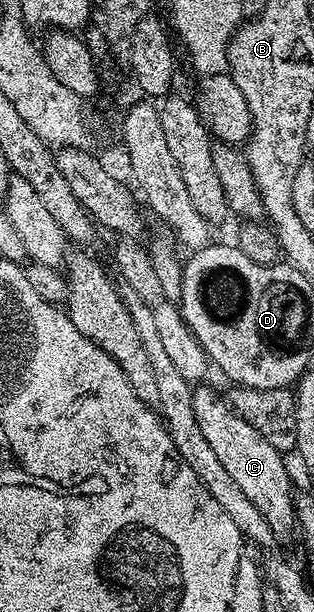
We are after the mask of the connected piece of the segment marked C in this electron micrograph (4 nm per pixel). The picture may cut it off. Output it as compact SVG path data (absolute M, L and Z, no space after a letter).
M194 387L193 402L195 404L195 418L199 418L199 430L203 430L203 438L207 438L207 443L211 450L223 462L227 469L227 474L231 474L232 480L239 485L239 490L247 494L247 499L263 514L267 520L267 526L271 526L274 537L278 541L294 539L297 527L297 511L293 508L295 491L293 484L289 481L289 472L285 469L286 457L275 450L233 408L230 408L228 399L224 395L220 396L213 388Z

